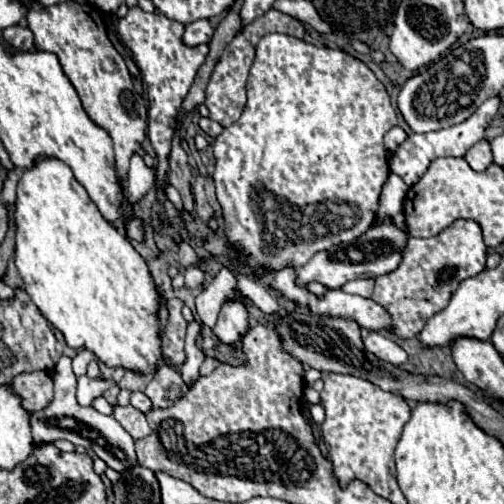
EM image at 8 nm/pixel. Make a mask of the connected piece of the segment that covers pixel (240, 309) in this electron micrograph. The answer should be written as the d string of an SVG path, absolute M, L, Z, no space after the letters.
M238 300L226 302L222 306L222 312L218 316L216 326L212 328L214 336L222 342L222 344L234 344L238 342L248 330L248 312L246 306Z

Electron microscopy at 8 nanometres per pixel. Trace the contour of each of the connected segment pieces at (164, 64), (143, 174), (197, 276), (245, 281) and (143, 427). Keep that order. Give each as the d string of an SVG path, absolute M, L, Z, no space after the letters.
M134 6L128 10L124 18L118 20L118 34L122 42L134 52L136 64L148 84L148 138L152 142L152 148L158 154L158 166L156 166L156 184L164 190L164 174L168 170L168 154L170 154L170 142L172 134L176 130L176 116L180 112L182 100L188 94L194 76L198 68L204 64L208 54L208 44L188 46L184 44L184 24L166 18L160 12L144 12L140 6Z
M134 154L130 158L130 170L128 170L128 180L126 180L126 194L130 204L136 204L152 186L154 182L154 172L148 168L142 160L142 156Z
M190 266L184 270L184 280L186 280L186 288L196 288L202 286L204 282L204 270L198 266Z
M238 276L238 284L240 284L242 294L244 294L246 298L250 298L264 314L272 316L272 314L276 314L276 312L280 310L278 302L266 292L266 286L262 286L260 282L250 280L250 278L246 278L246 276Z
M116 406L114 412L118 412L116 420L122 424L122 428L126 428L126 432L134 440L146 438L150 434L150 426L146 422L146 416L140 410L136 410L134 406Z

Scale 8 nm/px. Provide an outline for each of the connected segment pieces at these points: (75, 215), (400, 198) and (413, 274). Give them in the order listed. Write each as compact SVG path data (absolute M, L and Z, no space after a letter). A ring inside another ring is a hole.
M52 158L38 160L30 170L26 170L22 174L22 180L18 182L18 198L16 198L16 206L14 206L14 218L16 218L16 268L24 280L24 290L30 296L30 300L38 306L42 316L64 334L66 344L70 348L86 348L86 350L94 352L94 356L102 364L106 364L108 368L126 368L126 370L132 370L136 374L154 374L156 368L164 360L162 336L160 336L160 332L162 332L162 328L160 328L160 300L158 300L160 294L156 290L156 282L154 282L144 258L134 250L134 246L128 242L126 236L122 236L114 226L110 226L104 220L104 216L100 214L98 206L90 200L84 186L74 178L72 170L60 160L52 160Z
M390 174L390 178L386 180L382 194L380 194L380 210L376 214L376 224L382 222L382 216L394 216L398 212L402 212L404 206L404 196L408 192L408 186L404 184L404 180L396 174Z
M454 220L448 228L432 238L410 236L402 250L400 266L376 278L370 300L380 304L390 314L390 332L396 338L414 338L430 316L446 308L460 282L486 268L486 256L488 246L484 244L480 224L474 220Z

